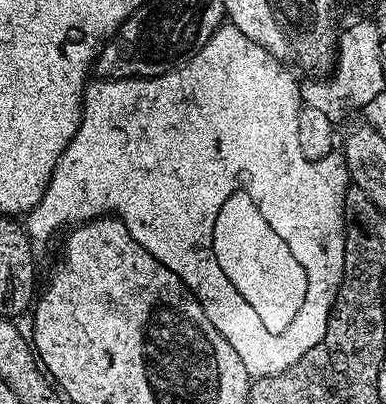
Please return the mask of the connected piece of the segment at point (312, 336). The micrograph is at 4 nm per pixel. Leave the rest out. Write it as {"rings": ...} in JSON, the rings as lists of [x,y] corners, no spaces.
{"rings":[[[223,25],[214,30],[212,37],[196,54],[163,75],[106,77],[101,80],[103,83],[91,82],[86,88],[86,94],[82,96],[80,125],[72,141],[56,161],[56,169],[44,197],[40,197],[38,204],[24,216],[24,230],[35,244],[48,242],[62,223],[77,225],[107,213],[118,218],[126,226],[128,233],[132,233],[135,241],[148,249],[148,253],[152,253],[152,257],[156,257],[160,265],[172,269],[172,273],[176,273],[183,285],[198,298],[198,304],[202,306],[212,325],[216,325],[224,341],[228,341],[228,345],[236,349],[240,361],[244,361],[244,369],[248,369],[254,379],[284,373],[284,369],[296,365],[296,361],[300,361],[300,357],[304,357],[304,353],[308,353],[312,345],[322,340],[344,273],[344,201],[346,188],[351,186],[350,173],[346,170],[346,160],[341,154],[335,153],[329,159],[320,161],[308,161],[308,157],[300,153],[300,83],[297,78],[294,80],[293,73],[286,66],[283,60],[272,57],[268,49],[260,49],[256,41],[244,37],[240,29]]]}

